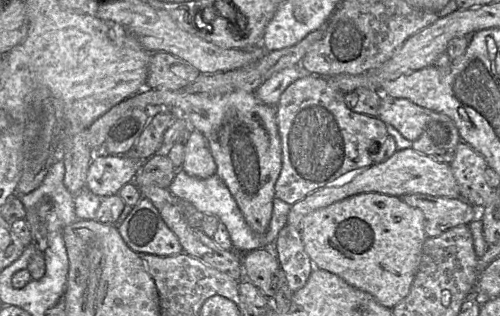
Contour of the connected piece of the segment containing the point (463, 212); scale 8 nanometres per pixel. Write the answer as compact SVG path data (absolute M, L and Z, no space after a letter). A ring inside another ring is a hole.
M426 194L400 196L408 205L419 208L425 216L427 237L437 237L459 225L468 225L479 215L479 210L462 198Z

